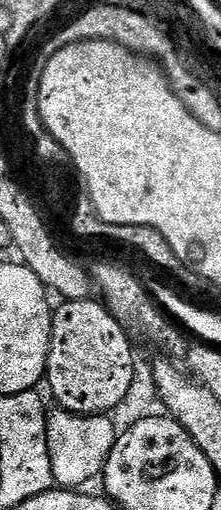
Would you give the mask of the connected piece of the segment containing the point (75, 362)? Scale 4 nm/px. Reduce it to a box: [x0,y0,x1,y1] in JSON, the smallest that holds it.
[46,298,138,415]

